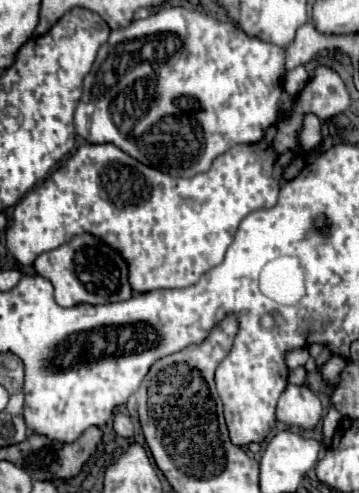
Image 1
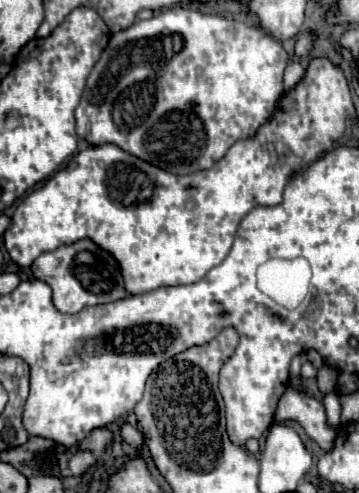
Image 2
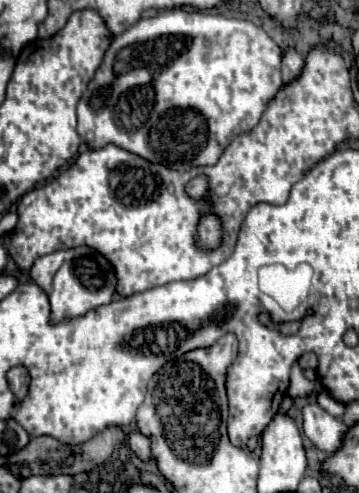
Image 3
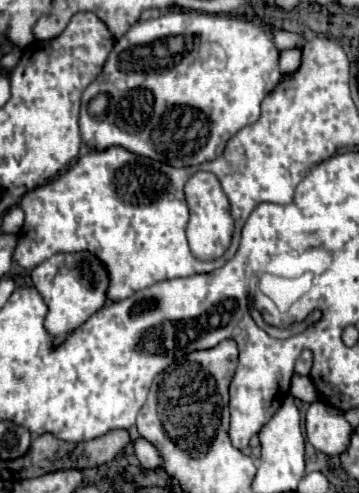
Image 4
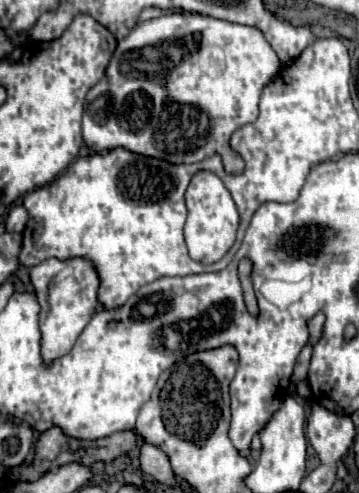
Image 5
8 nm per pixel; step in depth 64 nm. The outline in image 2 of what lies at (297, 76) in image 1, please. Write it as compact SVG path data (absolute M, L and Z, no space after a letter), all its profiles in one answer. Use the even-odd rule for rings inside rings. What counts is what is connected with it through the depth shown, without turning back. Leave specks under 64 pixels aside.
M290 60L283 74L284 90L292 90L304 76L304 68L299 60Z

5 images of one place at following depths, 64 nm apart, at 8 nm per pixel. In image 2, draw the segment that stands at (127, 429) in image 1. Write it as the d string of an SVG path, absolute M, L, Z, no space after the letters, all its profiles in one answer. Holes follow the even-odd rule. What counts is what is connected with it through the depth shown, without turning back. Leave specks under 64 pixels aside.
M122 422L122 424L120 424L120 436L122 436L124 442L132 444L132 448L136 448L138 452L142 450L142 446L144 446L144 438L142 438L142 434L140 434L132 424Z

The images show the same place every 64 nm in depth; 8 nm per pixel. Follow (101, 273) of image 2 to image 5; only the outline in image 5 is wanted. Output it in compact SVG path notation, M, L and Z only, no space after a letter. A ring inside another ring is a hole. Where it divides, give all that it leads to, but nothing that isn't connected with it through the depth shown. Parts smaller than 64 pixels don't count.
M48 258L42 264L30 268L30 280L34 284L38 302L42 306L40 314L40 330L42 330L42 356L44 360L54 360L70 352L78 334L84 330L88 320L94 316L98 308L98 288L100 278L94 264L88 258L72 258L72 260L58 260ZM62 270L70 270L72 276L62 278Z

